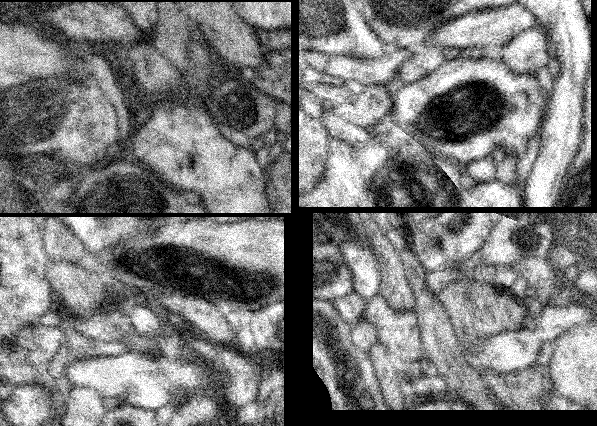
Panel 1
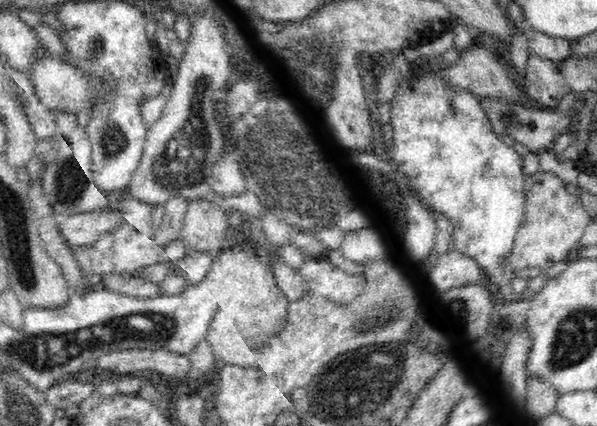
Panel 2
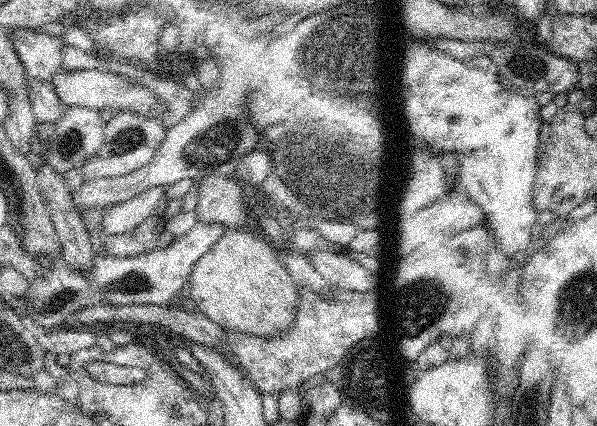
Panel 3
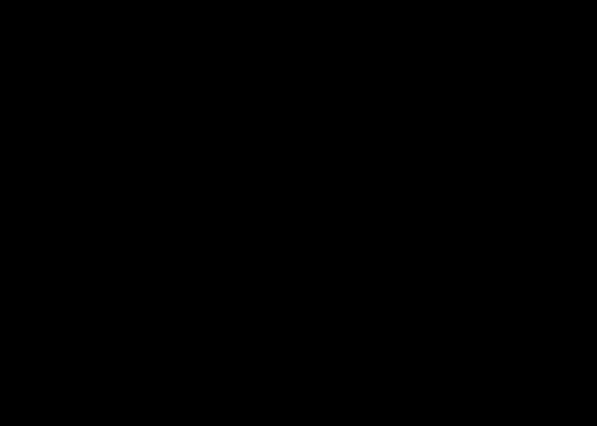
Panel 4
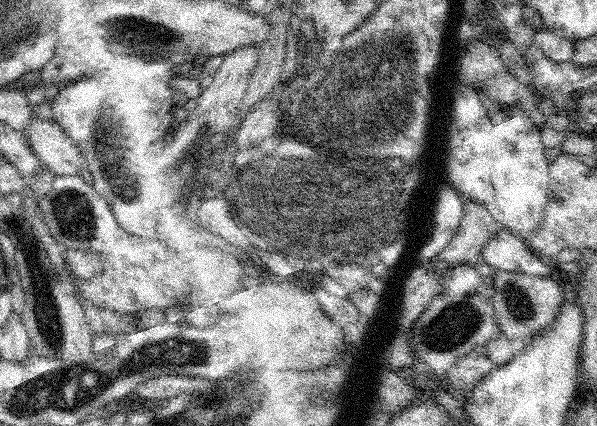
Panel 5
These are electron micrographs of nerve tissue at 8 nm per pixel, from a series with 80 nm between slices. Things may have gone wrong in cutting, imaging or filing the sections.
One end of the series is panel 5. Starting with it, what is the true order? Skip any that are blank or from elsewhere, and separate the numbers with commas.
5, 2, 3, 1

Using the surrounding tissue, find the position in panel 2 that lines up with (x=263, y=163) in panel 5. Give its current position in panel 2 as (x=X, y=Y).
(x=267, y=115)

